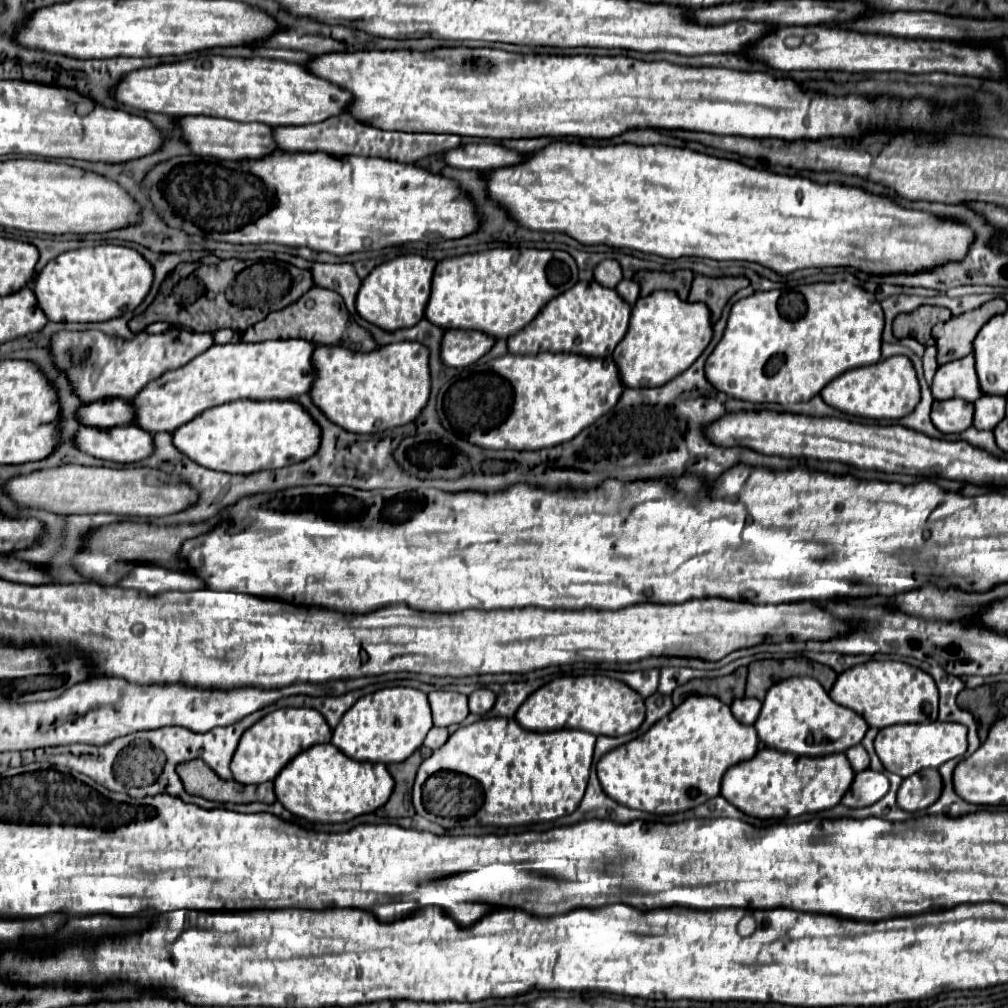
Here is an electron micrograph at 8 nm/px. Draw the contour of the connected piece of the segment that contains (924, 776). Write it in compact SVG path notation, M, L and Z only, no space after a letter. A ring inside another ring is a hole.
M929 768L903 780L897 792L897 806L905 812L917 812L931 806L941 796L941 776L937 770Z

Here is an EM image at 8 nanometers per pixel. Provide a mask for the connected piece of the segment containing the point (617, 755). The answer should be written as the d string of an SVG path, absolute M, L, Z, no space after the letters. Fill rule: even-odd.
M689 696L643 736L607 752L597 762L597 776L607 796L627 808L675 814L715 798L727 768L753 758L757 746L755 728L735 720L727 704L715 696Z

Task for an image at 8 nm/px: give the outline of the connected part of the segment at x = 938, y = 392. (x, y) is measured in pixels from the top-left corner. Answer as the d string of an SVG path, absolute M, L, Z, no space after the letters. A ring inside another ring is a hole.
M973 354L939 366L931 392L935 400L949 400L949 398L963 398L967 402L979 400L983 396L983 390L979 388Z

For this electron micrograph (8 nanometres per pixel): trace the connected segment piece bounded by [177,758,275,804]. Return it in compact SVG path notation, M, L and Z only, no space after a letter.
M195 758L191 762L183 762L177 766L177 774L189 794L215 800L215 802L235 802L235 804L249 804L249 802L275 802L273 782L263 782L255 786L245 786L235 780L227 782L221 780L203 760Z

